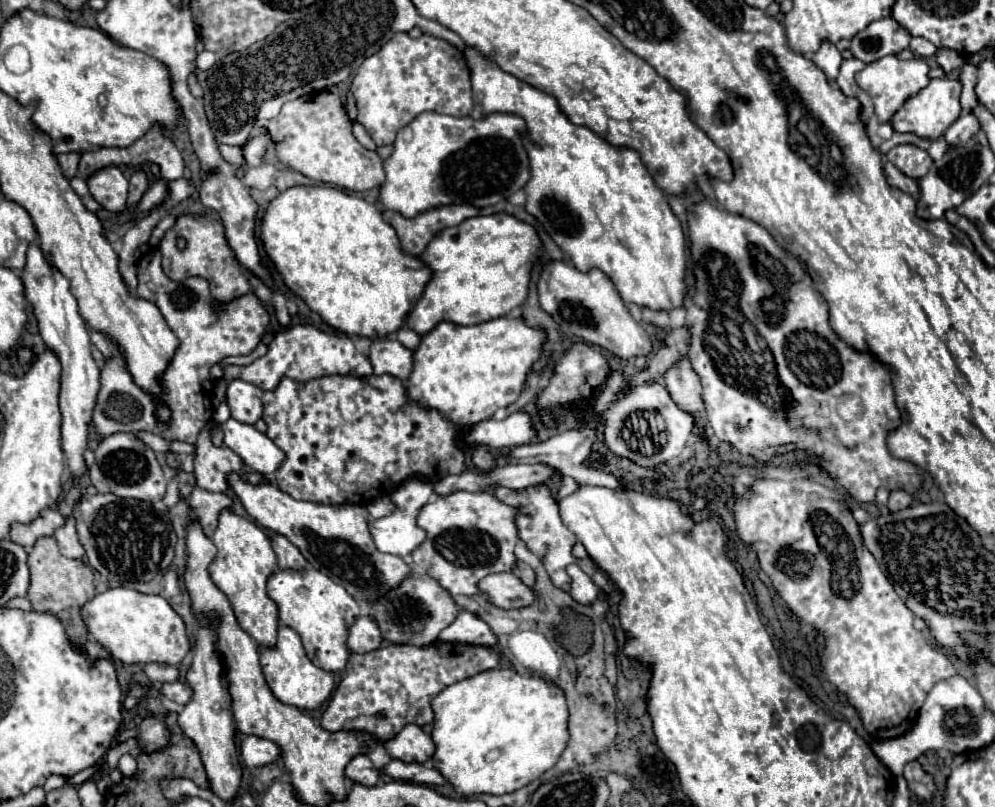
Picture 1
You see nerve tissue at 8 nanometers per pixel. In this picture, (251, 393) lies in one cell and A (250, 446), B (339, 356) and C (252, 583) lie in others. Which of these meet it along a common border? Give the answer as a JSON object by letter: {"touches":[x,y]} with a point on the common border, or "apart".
{"A":{"touches":[241,421]},"B":{"touches":[243,381]},"C":"apart"}

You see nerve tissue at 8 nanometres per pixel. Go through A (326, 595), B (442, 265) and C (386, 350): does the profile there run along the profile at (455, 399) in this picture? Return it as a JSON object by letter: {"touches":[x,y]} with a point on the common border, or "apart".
{"A":"apart","B":{"touches":[461,325]},"C":{"touches":[411,366]}}

